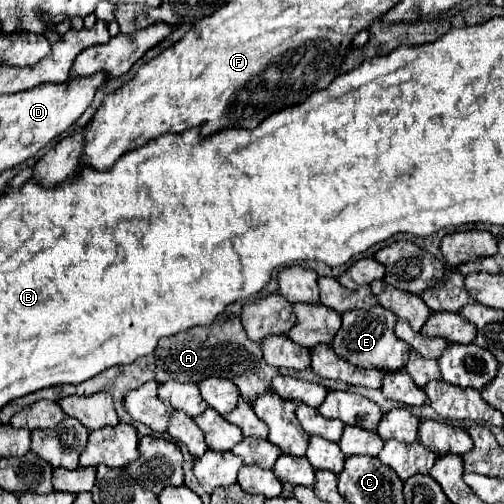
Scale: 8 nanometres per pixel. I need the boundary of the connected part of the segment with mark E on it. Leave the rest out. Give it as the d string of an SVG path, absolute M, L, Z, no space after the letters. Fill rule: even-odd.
M383 306L345 312L343 324L341 324L335 340L331 342L331 346L337 352L337 356L341 356L343 360L347 360L359 368L377 368L377 370L385 370L385 372L403 370L407 364L411 346L395 336L395 332L393 332L395 322L397 322L397 318L393 316L393 312L385 310Z

